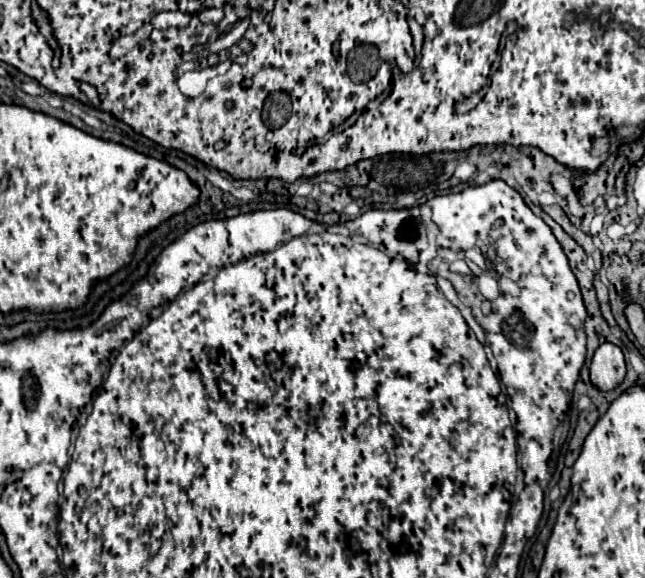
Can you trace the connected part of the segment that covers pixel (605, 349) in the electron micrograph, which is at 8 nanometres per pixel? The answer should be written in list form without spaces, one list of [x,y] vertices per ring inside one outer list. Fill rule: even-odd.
[[[602,343],[590,363],[590,379],[602,391],[610,391],[622,383],[626,375],[622,349],[614,343]]]

